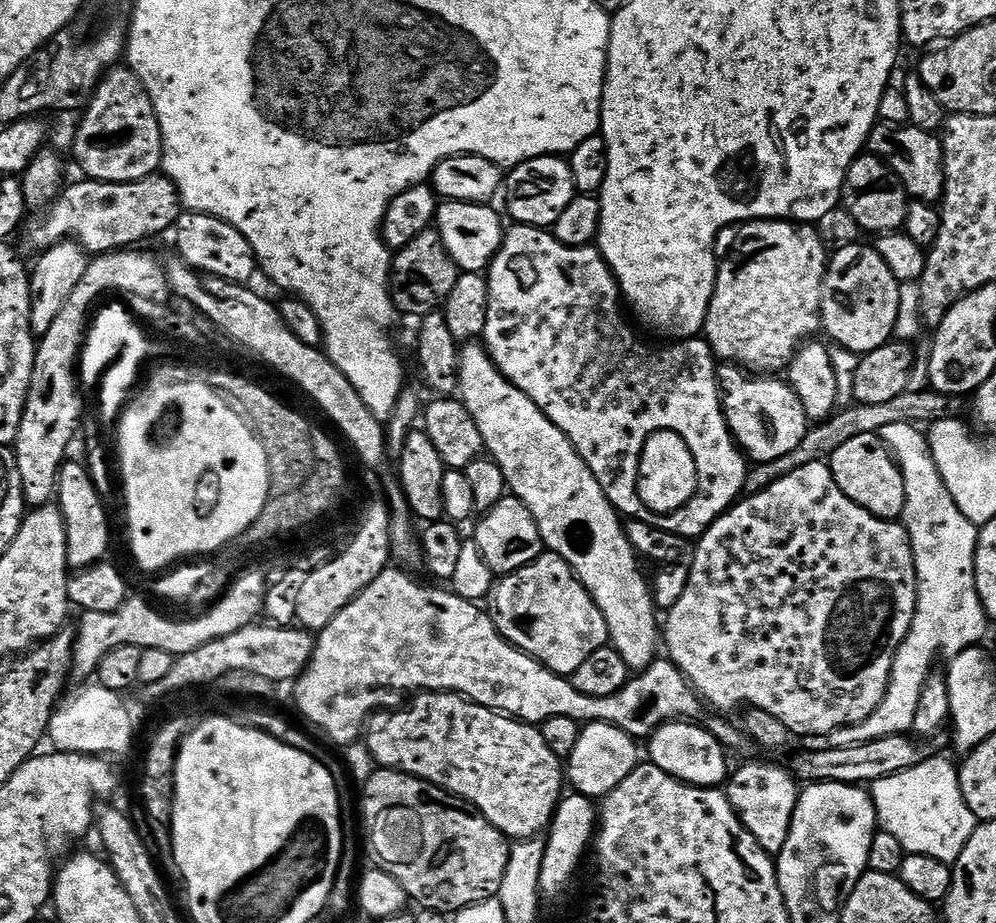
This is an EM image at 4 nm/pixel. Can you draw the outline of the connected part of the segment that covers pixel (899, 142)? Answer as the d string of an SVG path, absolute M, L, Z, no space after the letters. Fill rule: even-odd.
M877 123L866 145L871 155L884 160L896 171L913 201L936 204L944 198L944 145L939 135L911 126Z

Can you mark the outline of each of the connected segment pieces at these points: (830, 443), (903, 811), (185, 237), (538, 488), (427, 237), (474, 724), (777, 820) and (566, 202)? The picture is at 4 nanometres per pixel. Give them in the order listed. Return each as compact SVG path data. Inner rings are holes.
M927 390L920 393L903 392L898 394L898 398L894 398L891 402L881 402L879 406L853 403L852 408L841 407L831 418L809 427L802 442L798 442L798 446L794 446L794 450L790 450L790 454L782 454L782 458L778 458L774 462L756 464L748 473L747 491L752 494L761 492L774 482L786 478L786 474L790 474L802 466L827 461L834 454L834 450L838 450L838 446L842 446L842 442L850 442L850 438L858 438L858 434L877 433L882 426L891 423L911 421L917 426L929 426L936 420L959 417L961 415L960 404L962 404L962 400L959 396L947 396L941 392Z
M929 755L910 770L882 778L870 795L883 831L894 834L905 853L926 854L938 858L938 862L955 864L978 823L970 806L966 806L966 798L962 798L957 765L940 756Z
M181 211L176 220L174 235L176 235L176 248L180 251L177 252L179 259L197 272L229 280L231 284L243 285L249 283L248 279L252 275L257 275L256 255L250 242L246 242L246 238L237 228L224 220L219 220L216 216L205 212Z
M469 342L461 347L458 375L458 399L477 424L487 455L502 470L509 493L518 497L530 510L534 522L538 522L545 549L562 557L576 573L590 598L594 598L598 610L602 610L602 618L606 618L611 647L622 654L622 662L626 662L628 669L637 673L649 668L658 656L656 644L658 648L662 640L662 628L658 620L656 624L658 609L649 577L640 573L641 561L632 551L621 513L616 511L610 498L606 498L602 486L598 486L598 478L594 478L590 466L586 466L584 459L576 453L575 446L566 438L566 434L562 434L562 430L558 430L558 426L554 426L554 422L550 422L550 418L546 418L546 414L542 414L542 410L538 410L538 406L534 406L534 402L526 398L522 390L518 390L518 386L511 384L500 373L483 343Z
M429 230L418 234L414 242L395 253L392 258L392 274L390 277L390 295L397 313L415 318L423 318L430 313L443 309L450 290L454 290L454 282L458 275L456 263L450 258L446 246L442 246L439 232Z
M424 692L417 695L411 704L412 708L404 706L393 712L377 711L369 719L366 725L368 752L377 760L375 763L379 767L417 776L434 786L445 788L447 792L453 792L455 796L461 796L513 841L539 837L551 825L556 806L565 791L563 788L566 788L566 768L554 750L546 746L546 738L542 738L537 725L513 720L503 712L484 708L455 692Z
M744 764L737 772L735 769L726 781L728 801L732 803L732 808L738 814L742 826L746 826L750 834L754 834L754 842L758 842L758 846L762 846L762 850L766 850L773 858L779 856L782 846L786 846L790 822L794 818L794 810L801 793L795 775L787 767L784 768L779 768L776 764Z
M539 156L515 165L507 173L506 192L507 188L508 212L513 216L511 219L518 224L528 224L531 228L543 228L545 230L551 229L552 224L558 222L562 210L566 210L566 206L570 206L570 202L578 195L567 159L560 156Z

